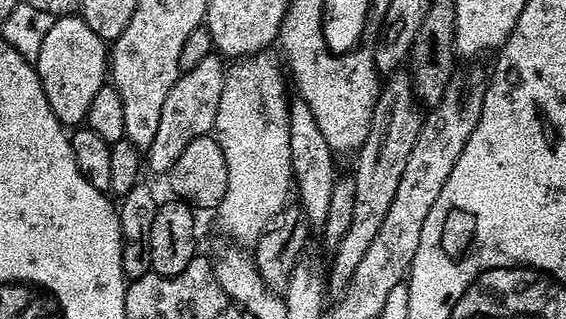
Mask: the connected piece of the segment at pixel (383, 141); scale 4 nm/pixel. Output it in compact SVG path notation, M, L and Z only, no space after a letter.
M404 72L391 75L380 87L368 135L355 155L354 216L351 217L350 228L330 254L330 265L326 270L326 290L329 295L343 294L354 276L354 271L358 269L362 256L366 256L370 244L374 244L374 236L378 236L378 228L382 228L386 212L390 212L394 192L398 192L398 180L402 180L402 171L406 168L406 160L410 160L414 140L418 140L421 121L422 107L416 101L411 77Z

